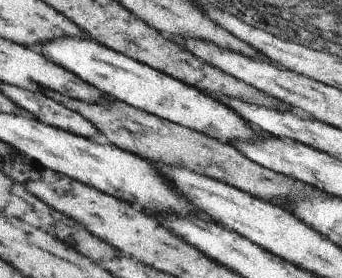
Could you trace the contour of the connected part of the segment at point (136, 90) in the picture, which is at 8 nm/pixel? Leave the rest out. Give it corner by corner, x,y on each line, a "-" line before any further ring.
60,38
39,44
34,48
53,64
59,65
77,78
89,83
103,94
112,96
146,113
161,117
185,128
217,139
220,143
252,142
266,133
250,126
235,111
216,98
178,81
149,65
137,62
120,52
100,45
92,38

